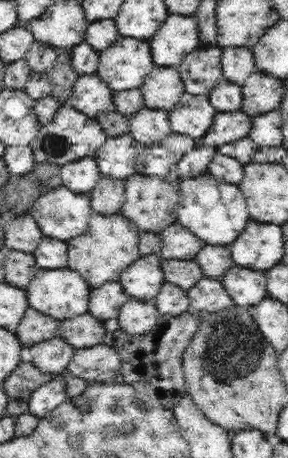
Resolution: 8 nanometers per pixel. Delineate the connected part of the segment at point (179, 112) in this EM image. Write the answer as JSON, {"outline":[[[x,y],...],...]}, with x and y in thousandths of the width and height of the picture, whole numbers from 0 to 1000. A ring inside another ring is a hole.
{"outline":[[[642,201],[583,258],[597,286],[694,308],[736,275],[743,251],[753,247],[726,223],[722,207]]]}

